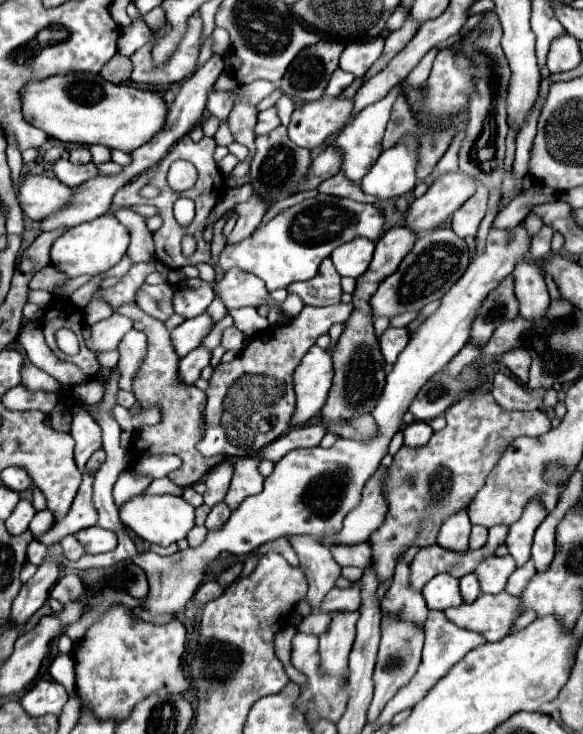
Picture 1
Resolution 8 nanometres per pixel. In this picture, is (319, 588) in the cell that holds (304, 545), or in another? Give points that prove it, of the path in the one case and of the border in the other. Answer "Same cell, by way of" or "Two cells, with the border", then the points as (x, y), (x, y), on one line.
Same cell, by way of (320, 566)

